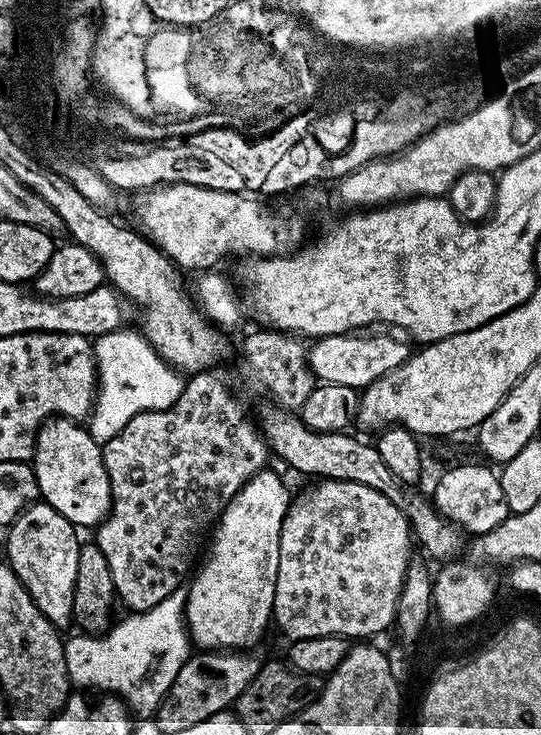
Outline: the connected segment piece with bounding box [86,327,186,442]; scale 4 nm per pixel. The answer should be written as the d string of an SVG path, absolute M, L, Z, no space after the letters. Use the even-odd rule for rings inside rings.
M118 327L113 332L95 337L94 340L98 387L96 402L87 417L86 427L98 442L107 442L114 438L114 434L118 434L122 426L126 426L126 422L130 422L130 418L138 414L154 410L164 412L170 406L174 406L186 383L183 375L180 377L170 365L164 364L168 363L165 357L152 349L145 336L139 331L124 331L123 327ZM143 368L160 368L160 372L140 372ZM144 396L149 396L149 400L144 400Z

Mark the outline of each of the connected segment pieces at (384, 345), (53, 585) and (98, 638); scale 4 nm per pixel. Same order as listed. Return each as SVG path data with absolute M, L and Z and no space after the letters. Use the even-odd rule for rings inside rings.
M376 330L371 334L345 334L343 336L321 336L315 341L316 345L308 348L308 364L312 368L313 377L319 383L334 386L350 386L357 390L370 387L378 378L390 374L402 362L406 362L410 355L399 335L383 336L383 331Z
M37 502L31 504L17 520L7 529L8 532L8 557L6 563L14 570L16 577L26 586L30 598L34 598L34 606L42 610L42 614L58 630L72 628L72 607L74 606L74 578L78 578L78 554L80 553L81 537L78 538L78 529L58 510L54 510L48 504Z
M177 590L148 612L133 612L125 615L125 620L117 619L106 634L75 634L67 637L64 640L64 657L69 681L80 690L111 692L119 696L133 713L141 712L151 717L164 703L174 678L178 678L178 670L182 670L190 655L190 637L184 618L185 599L185 593Z

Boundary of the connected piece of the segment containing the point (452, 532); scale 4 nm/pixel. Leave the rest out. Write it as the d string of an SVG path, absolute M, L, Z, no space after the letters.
M276 410L272 420L268 420L262 424L262 435L271 451L276 452L293 468L296 472L301 472L304 476L316 476L312 478L323 478L326 480L349 480L350 482L358 482L362 486L370 486L370 490L378 490L378 494L386 494L386 498L390 498L390 502L394 502L394 506L398 506L398 510L402 510L402 514L408 520L415 539L424 546L425 550L439 562L448 562L453 559L462 546L463 533L457 524L451 520L445 520L440 511L437 510L435 503L431 499L428 500L413 485L406 484L398 478L398 474L392 473L390 466L386 466L386 462L382 462L382 454L378 454L375 443L368 442L363 444L360 440L348 436L347 431L342 432L315 432L304 425L299 415L293 414L288 410Z

